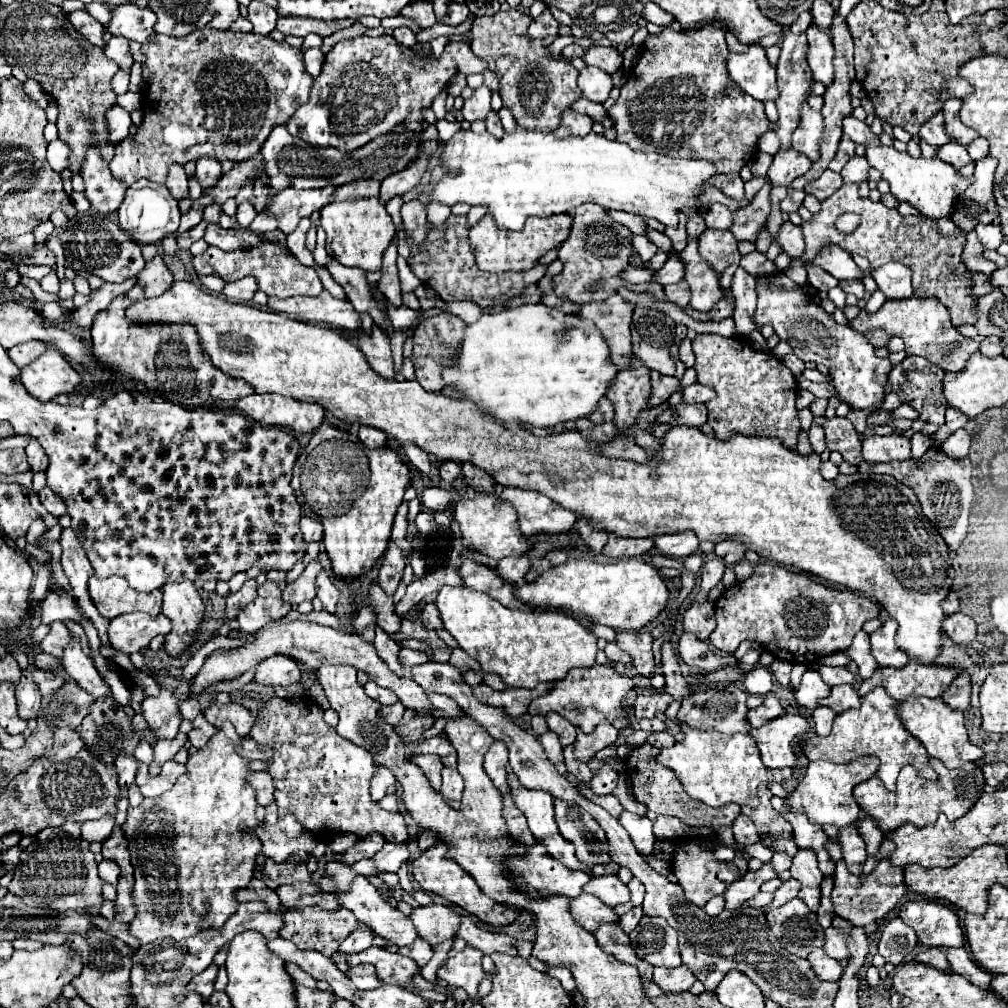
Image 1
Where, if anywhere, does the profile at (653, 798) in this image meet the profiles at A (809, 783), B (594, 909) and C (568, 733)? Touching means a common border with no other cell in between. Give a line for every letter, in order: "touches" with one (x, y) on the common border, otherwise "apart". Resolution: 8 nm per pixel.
A: apart
B: apart
C: apart

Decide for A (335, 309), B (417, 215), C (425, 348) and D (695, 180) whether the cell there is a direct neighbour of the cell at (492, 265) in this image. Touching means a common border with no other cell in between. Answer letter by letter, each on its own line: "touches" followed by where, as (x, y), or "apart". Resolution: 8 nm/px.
A: apart
B: apart
C: apart
D: touches (525, 221)

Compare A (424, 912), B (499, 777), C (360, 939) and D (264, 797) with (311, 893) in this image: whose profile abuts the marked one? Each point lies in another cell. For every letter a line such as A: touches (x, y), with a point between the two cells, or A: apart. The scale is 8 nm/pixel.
A: apart
B: apart
C: apart
D: apart

